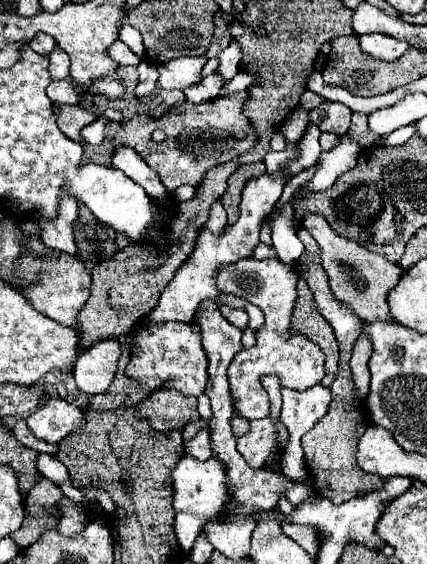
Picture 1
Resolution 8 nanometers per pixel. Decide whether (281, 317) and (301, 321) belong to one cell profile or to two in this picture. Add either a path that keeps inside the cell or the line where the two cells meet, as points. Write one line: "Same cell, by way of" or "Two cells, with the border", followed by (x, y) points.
Two cells, with the border (298, 281), (296, 286), (297, 300), (291, 315), (289, 331), (292, 334), (308, 337), (309, 341), (318, 345), (324, 354)

